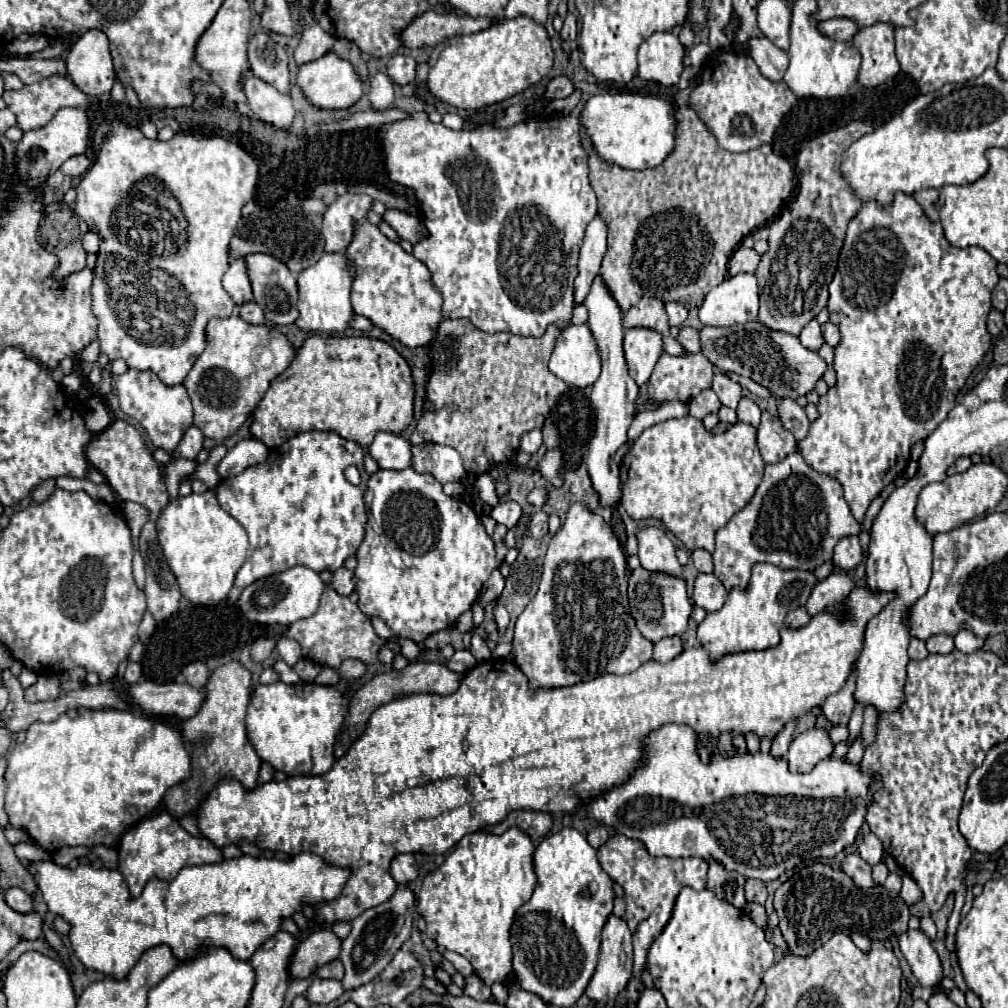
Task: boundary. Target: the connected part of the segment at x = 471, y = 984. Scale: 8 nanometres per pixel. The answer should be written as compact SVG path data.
M472 974L472 976L466 978L464 994L470 996L470 998L474 998L474 1000L490 1000L492 998L490 988L484 982L480 982L480 978L476 974Z

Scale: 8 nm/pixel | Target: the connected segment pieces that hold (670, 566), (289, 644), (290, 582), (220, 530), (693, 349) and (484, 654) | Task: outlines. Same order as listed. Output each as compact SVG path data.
M644 528L638 532L638 558L646 570L672 574L676 578L682 576L682 566L674 556L674 544L664 530Z
M280 638L278 644L276 644L276 650L278 650L280 658L282 658L286 664L290 664L290 666L294 666L294 664L302 658L300 644L298 644L296 640L290 640L290 638Z
M294 566L288 568L284 572L272 574L268 578L256 580L254 584L250 584L248 588L242 590L240 598L238 598L238 608L240 612L250 620L250 622L258 622L258 624L292 624L296 620L302 618L310 618L320 604L320 596L324 592L326 584L322 582L320 574L306 568L306 566Z
M212 490L204 494L188 494L170 500L156 520L158 542L164 558L174 572L180 592L192 604L220 604L228 598L234 576L246 558L246 530L228 512L224 512Z
M681 327L676 340L686 348L690 354L700 352L700 341L698 331L692 327Z
M472 636L470 652L472 652L472 656L474 656L478 662L484 662L484 660L490 660L490 658L492 658L492 652L490 652L490 648L486 646L486 640L484 640L482 636Z

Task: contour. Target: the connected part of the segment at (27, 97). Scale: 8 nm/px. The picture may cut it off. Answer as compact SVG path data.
M54 74L54 76L48 76L48 78L40 80L40 82L28 84L28 86L24 86L20 92L8 92L8 90L6 90L2 98L4 98L4 102L8 104L8 108L10 108L10 110L16 114L16 118L18 118L18 124L16 124L16 126L22 128L24 132L44 126L44 124L54 116L54 112L56 112L58 108L64 108L64 106L90 108L92 104L98 102L96 98L92 98L92 96L84 94L82 90L78 90L78 88L70 82L70 78L60 76L60 74Z

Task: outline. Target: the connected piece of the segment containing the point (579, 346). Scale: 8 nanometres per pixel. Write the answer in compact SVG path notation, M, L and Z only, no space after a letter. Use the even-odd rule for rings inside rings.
M572 324L562 330L548 368L574 388L588 388L598 380L602 368L600 354L588 324Z

